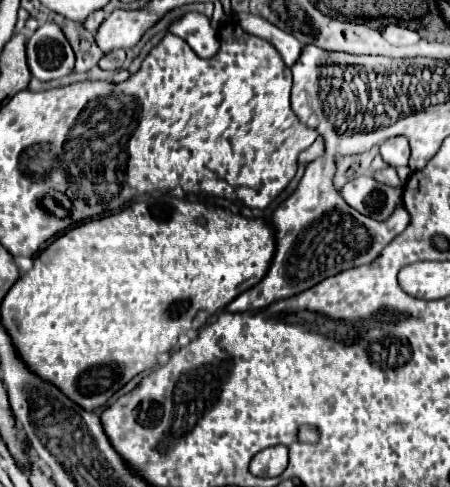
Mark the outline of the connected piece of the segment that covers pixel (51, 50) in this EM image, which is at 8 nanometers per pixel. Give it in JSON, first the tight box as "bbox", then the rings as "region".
{"bbox":[26,22,74,80],"region":[[[54,22],[42,24],[26,44],[28,68],[38,80],[54,80],[74,70],[74,52],[62,28]]]}

